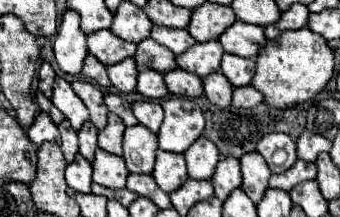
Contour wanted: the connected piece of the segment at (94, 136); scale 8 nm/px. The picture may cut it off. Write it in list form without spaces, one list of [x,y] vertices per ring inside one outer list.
[[[86,122],[82,126],[82,130],[78,132],[78,138],[80,138],[80,154],[84,158],[88,158],[88,162],[94,160],[94,152],[98,148],[98,130],[94,128],[92,122]]]

